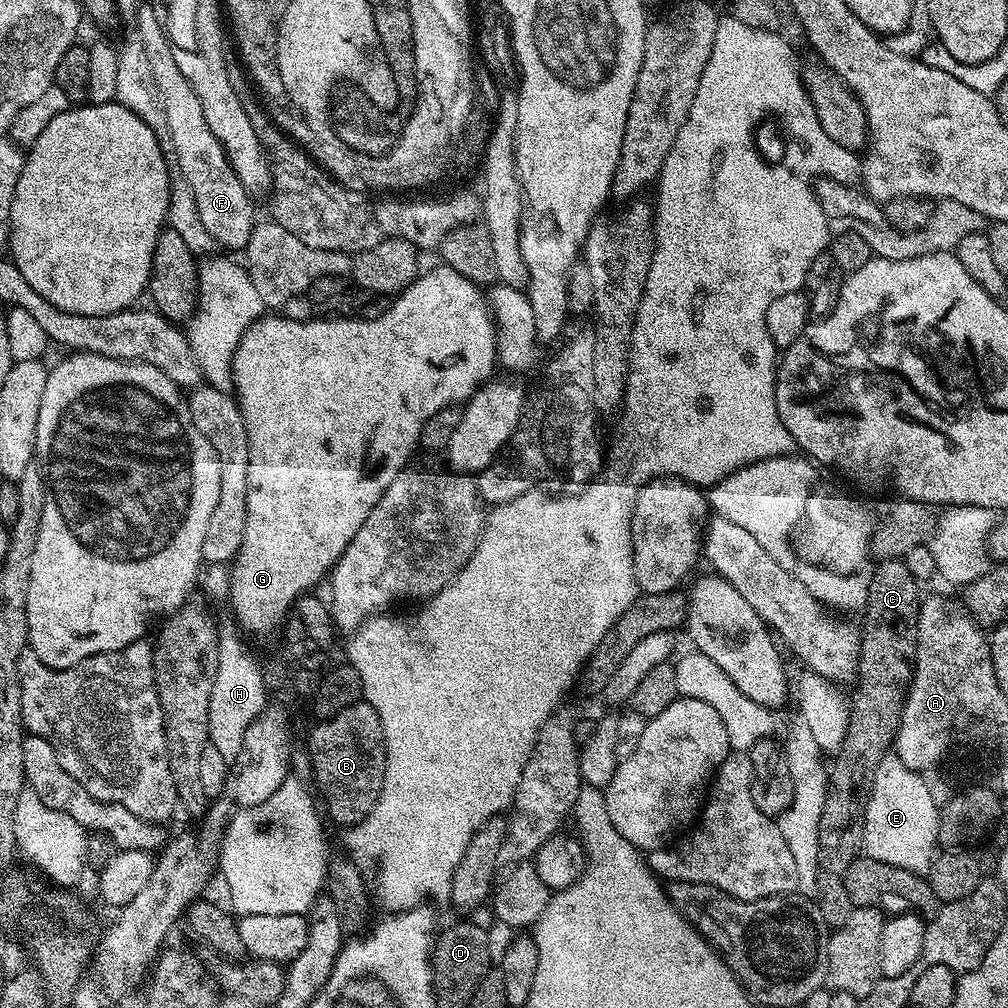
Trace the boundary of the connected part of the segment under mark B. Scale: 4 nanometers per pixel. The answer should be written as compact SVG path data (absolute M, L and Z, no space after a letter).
M367 702L346 706L334 718L319 721L308 736L306 751L312 762L311 779L320 787L323 811L336 824L361 824L374 810L384 785L386 750L382 722Z

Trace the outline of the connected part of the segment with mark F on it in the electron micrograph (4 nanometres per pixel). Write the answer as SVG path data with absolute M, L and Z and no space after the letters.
M141 3L134 13L136 28L140 31L138 43L146 54L162 110L166 110L166 136L172 142L171 155L176 156L176 164L180 167L177 168L178 174L188 183L190 190L194 190L198 218L202 218L206 234L210 234L210 238L214 238L221 249L242 250L250 242L250 234L258 223L256 208L248 197L251 196L250 190L238 178L234 166L230 166L222 142L214 138L214 130L210 130L206 123L206 114L202 114L202 102L198 102L194 86L186 82L182 70L178 70L178 62L174 62L157 9L151 3L148 4Z

